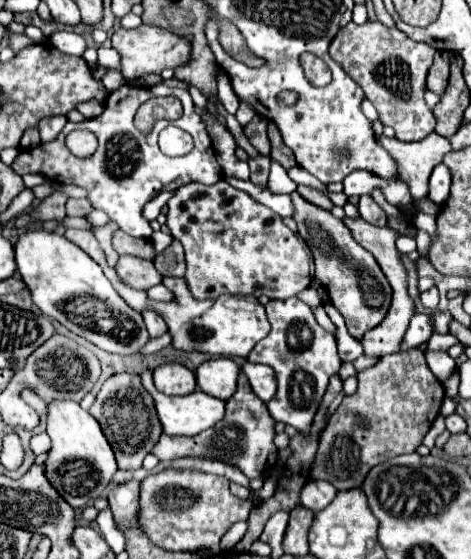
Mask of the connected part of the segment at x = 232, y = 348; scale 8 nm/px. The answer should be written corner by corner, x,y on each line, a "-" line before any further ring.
164,278
162,284
174,294
170,302
156,304
154,310
162,316
172,336
172,346
178,350
198,350
216,356
248,358
250,350
270,332
264,306
256,296
218,296
218,300
196,300
182,278

